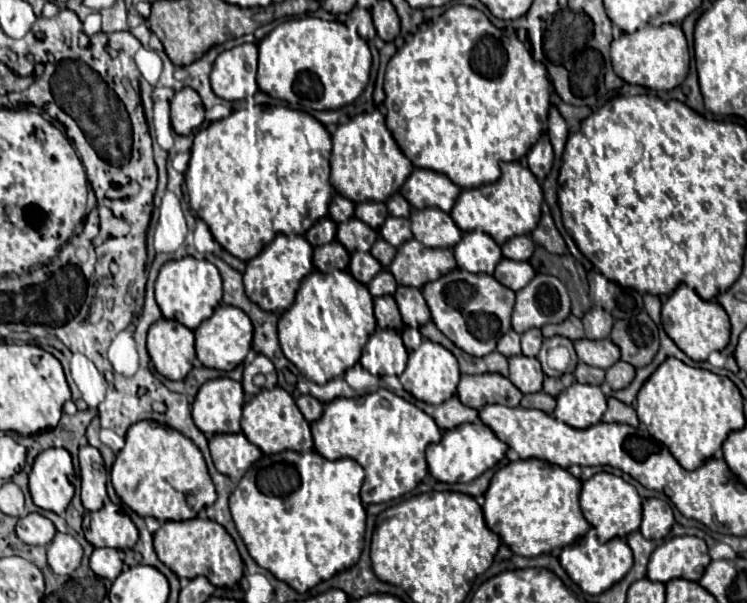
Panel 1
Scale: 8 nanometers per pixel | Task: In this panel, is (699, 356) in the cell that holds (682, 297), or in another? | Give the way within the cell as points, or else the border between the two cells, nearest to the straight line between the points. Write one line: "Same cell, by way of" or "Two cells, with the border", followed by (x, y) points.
Same cell, by way of (683, 321)

